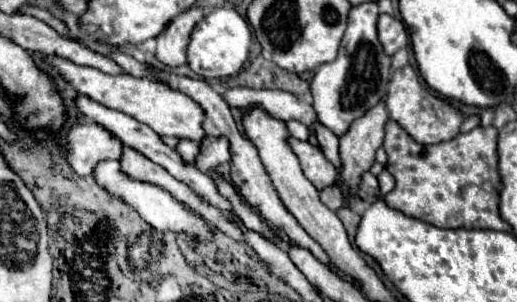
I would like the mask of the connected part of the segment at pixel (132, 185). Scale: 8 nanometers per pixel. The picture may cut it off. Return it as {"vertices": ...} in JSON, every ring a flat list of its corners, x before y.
{"vertices":[[119,159,99,161,99,165,95,165,95,169,93,169,93,177,95,177,95,183,99,187,103,187,109,195,113,195,113,197,121,199,123,203,127,203,131,209,135,209,141,215,141,219,145,219,153,229,185,233,185,235,191,235,193,239,197,239,199,243,211,243,213,241,213,231,211,231,209,223,201,215,191,213,169,191,159,189,157,185,151,185,151,183,145,183,145,181,135,181,133,177,127,177,121,171,121,161]]}

